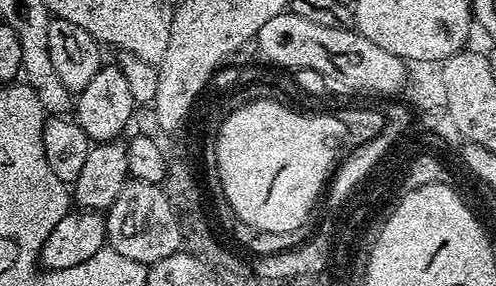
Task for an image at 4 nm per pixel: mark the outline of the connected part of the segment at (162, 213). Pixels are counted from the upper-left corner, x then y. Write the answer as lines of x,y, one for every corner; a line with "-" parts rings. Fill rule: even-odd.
129,179
119,191
118,198
111,203
104,218
108,248
119,251
119,255
127,255
127,259
135,259
140,265
153,265
182,248
178,213
158,185

